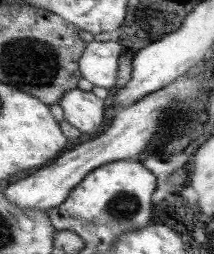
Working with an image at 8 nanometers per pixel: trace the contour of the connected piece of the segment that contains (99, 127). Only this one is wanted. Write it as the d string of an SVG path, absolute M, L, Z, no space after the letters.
M76 88L68 92L61 101L65 119L83 134L100 135L106 129L106 116L112 114L106 107L106 100L95 95L92 90Z

